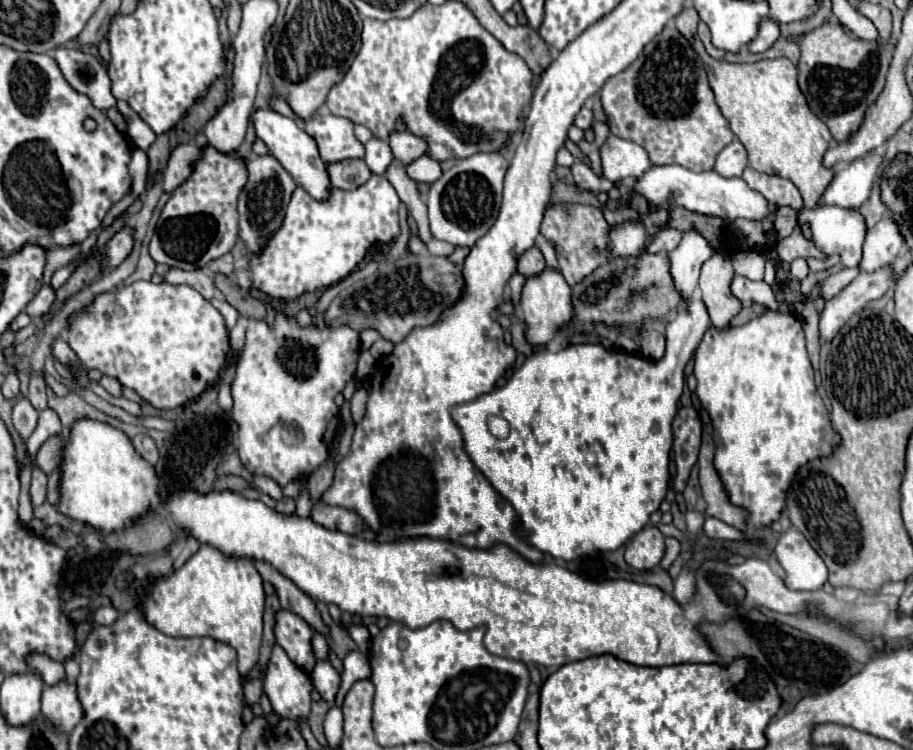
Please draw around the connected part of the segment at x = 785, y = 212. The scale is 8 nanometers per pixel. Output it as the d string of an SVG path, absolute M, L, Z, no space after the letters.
M785 206L779 210L777 218L775 218L775 238L777 240L783 240L787 238L791 232L793 232L793 222L795 222L795 212L793 208Z

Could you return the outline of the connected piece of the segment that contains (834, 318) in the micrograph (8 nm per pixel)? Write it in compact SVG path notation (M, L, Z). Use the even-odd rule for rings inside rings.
M885 266L873 274L861 272L839 296L825 302L825 308L819 320L821 342L831 340L839 332L839 328L867 302L879 300L885 296L885 292L893 286L891 276L887 276L887 268L891 266Z

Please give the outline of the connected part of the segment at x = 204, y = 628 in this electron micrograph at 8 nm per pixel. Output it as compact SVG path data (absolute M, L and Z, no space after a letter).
M203 544L179 570L157 578L145 592L139 610L147 624L167 636L211 636L237 650L241 680L257 664L263 634L263 580L251 560L227 560L219 548Z

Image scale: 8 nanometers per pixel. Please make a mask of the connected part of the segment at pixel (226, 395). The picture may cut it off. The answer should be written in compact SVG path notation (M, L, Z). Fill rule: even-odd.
M223 382L219 386L219 398L217 398L217 404L223 412L229 412L231 406L233 406L233 398L231 398L231 392L229 392L229 382Z

